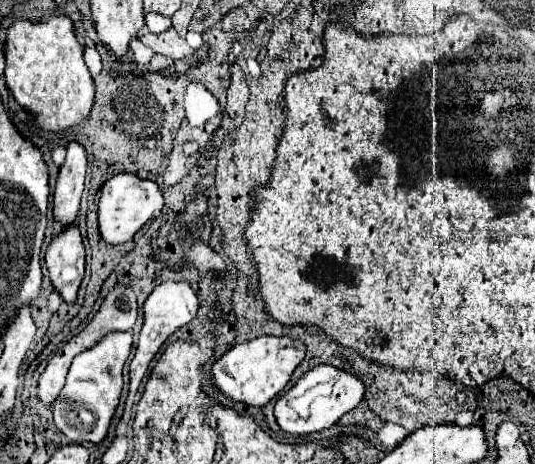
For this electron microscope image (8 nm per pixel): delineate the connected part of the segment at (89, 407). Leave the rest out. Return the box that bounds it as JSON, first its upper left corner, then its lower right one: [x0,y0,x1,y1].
[52,332,132,444]

